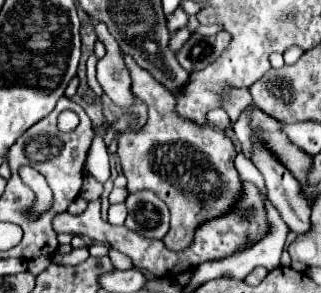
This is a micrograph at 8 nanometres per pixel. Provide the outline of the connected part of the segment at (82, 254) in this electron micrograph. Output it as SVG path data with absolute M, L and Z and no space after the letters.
M75 248L69 254L55 254L55 258L57 258L59 264L75 266L75 264L79 264L79 262L83 262L83 260L89 258L89 248Z

